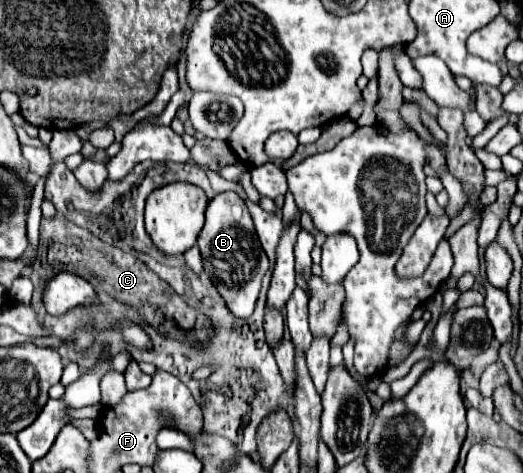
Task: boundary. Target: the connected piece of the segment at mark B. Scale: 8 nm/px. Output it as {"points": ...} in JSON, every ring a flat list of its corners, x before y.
{"points":[[221,192,209,202,205,226,197,238,197,246,201,248,203,268,227,302,227,308,237,318,249,318,259,296,261,278,269,268,269,260,259,244,249,210,235,192]]}

